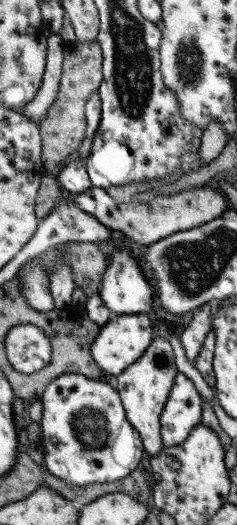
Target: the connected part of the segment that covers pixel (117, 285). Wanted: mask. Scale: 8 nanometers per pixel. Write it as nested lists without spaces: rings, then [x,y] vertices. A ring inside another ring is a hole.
[[[122,248],[113,250],[111,261],[104,271],[99,291],[104,304],[113,316],[147,313],[151,310],[155,290],[152,282],[146,279],[144,268],[140,266],[141,264],[130,254],[130,250]]]

